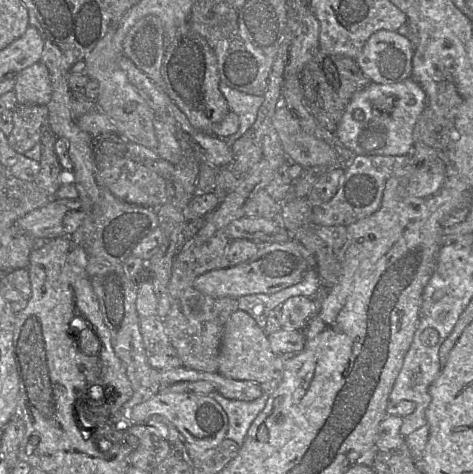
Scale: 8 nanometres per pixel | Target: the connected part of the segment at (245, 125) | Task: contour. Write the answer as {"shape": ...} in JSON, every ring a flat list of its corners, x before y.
{"shape":[[219,82,219,89,224,96,230,111,239,118,238,131,224,140,228,145,237,141,255,122,258,110,263,103,263,96,251,95,235,90,224,82]]}

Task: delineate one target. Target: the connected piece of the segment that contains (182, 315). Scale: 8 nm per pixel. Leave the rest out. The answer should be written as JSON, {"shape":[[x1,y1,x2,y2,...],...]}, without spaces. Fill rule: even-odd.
{"shape":[[285,155,284,158,262,158,240,183,221,199,219,206,205,218,205,225,187,242,173,262,166,290,170,298,170,310,163,323,170,345,177,350,182,366,186,368,209,373,218,371,224,326,228,318,238,310,236,298,214,298,205,295,194,288,194,281,206,272,230,267,227,259,230,239,226,234,226,228,231,222,245,217,244,209,247,202,258,191,265,190,285,161]]}

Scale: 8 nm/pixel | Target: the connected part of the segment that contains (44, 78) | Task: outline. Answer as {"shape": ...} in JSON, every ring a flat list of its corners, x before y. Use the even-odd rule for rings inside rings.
{"shape":[[41,61,20,71,15,80,14,91,19,104,47,105,50,102,49,71]]}

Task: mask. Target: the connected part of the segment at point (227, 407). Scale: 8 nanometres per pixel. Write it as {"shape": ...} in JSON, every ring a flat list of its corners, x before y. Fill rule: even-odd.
{"shape":[[217,391,210,395,222,407,228,417,226,439,233,440,241,447,251,424,264,409,269,395,270,392,265,391,262,396,253,401,228,399]]}

